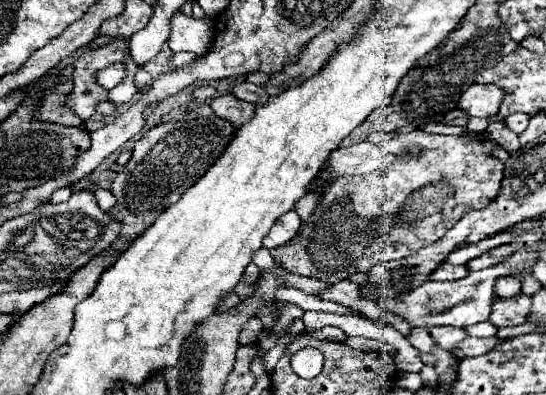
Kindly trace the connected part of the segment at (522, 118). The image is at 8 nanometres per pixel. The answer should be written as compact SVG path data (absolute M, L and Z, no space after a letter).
M511 114L511 116L507 116L505 118L505 124L513 130L513 132L517 132L517 134L521 134L525 128L527 128L527 124L529 124L529 116L527 114Z

